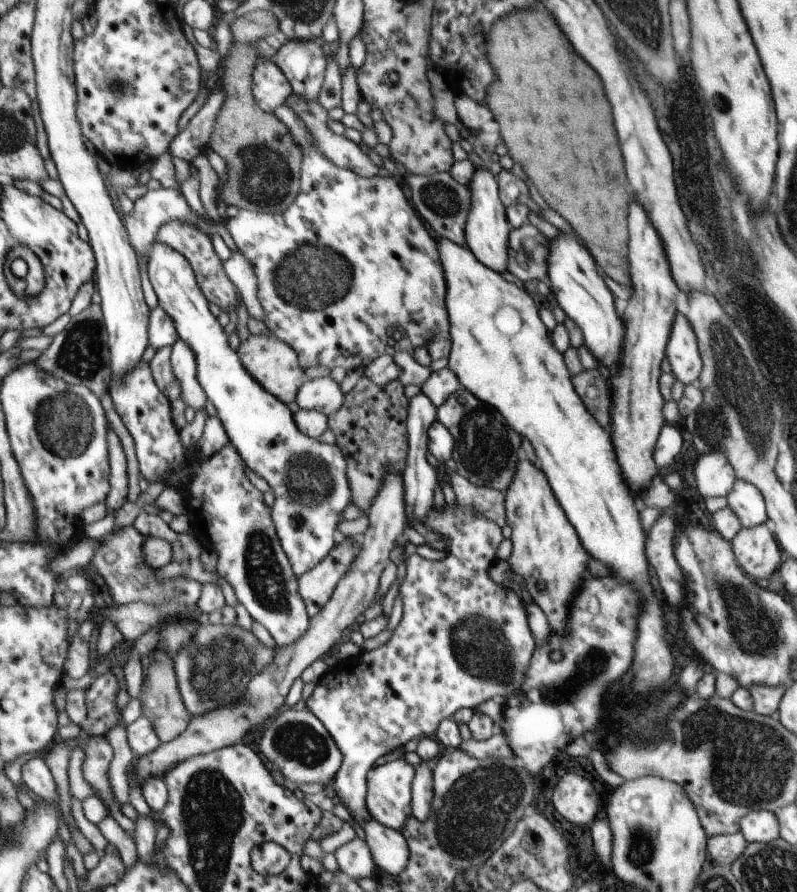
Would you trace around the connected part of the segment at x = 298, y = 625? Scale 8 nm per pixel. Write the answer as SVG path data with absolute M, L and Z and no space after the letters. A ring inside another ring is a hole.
M229 442L216 454L207 460L201 460L197 468L189 472L189 494L191 502L199 518L205 520L208 538L203 538L202 545L206 550L213 550L218 554L217 574L226 580L234 590L238 601L249 610L254 621L263 624L277 642L277 647L285 648L298 643L310 629L310 614L307 612L306 601L299 592L299 580L293 572L293 566L279 540L275 522L273 522L272 508L265 506L263 492L255 488L245 476L246 462L237 453L237 448Z

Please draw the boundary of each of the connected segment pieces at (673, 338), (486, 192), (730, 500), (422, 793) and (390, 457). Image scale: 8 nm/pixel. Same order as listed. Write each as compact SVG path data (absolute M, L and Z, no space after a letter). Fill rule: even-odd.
M680 313L675 316L666 346L666 358L674 380L679 380L683 386L700 386L697 376L702 372L702 358L696 339L685 317Z
M474 168L471 182L468 184L469 198L467 216L465 216L465 246L482 264L493 272L507 274L507 244L509 243L509 226L506 220L505 206L497 198L497 182L487 170Z
M736 478L725 497L727 506L738 516L743 527L751 528L768 522L764 500L753 484Z
M425 761L414 766L410 789L410 810L415 820L425 820L425 816L429 814L432 796L431 776L431 769Z
M360 377L354 388L345 394L341 410L329 415L329 429L336 437L336 444L347 459L347 478L351 500L357 508L367 513L383 484L383 474L395 470L402 474L406 466L407 398L397 380L375 385L369 378Z

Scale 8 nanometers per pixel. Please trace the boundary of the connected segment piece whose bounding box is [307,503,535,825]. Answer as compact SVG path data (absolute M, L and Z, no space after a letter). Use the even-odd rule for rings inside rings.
M444 506L441 512L437 510L429 510L429 514L425 516L427 526L431 528L443 529L449 539L451 540L450 547L445 550L446 556L443 560L431 561L424 560L418 555L410 553L405 562L405 576L399 585L399 596L401 596L401 606L403 607L403 614L401 620L399 620L397 626L393 629L391 638L385 642L382 646L366 652L361 650L354 658L347 660L343 663L338 663L336 666L328 669L327 672L316 683L316 687L307 700L307 708L319 718L327 731L333 736L333 740L337 744L339 750L344 756L343 765L335 778L335 789L340 802L348 810L349 814L353 816L355 822L359 825L363 822L367 822L371 816L367 812L366 807L366 776L369 774L370 769L375 760L380 756L383 756L389 752L394 752L397 749L401 749L408 741L417 739L421 736L431 736L438 729L438 725L442 723L444 719L450 719L451 714L455 710L461 708L469 708L471 710L476 709L481 702L487 702L487 700L500 700L505 701L505 698L513 696L519 690L519 686L523 684L525 680L525 672L527 672L527 666L529 666L529 658L535 650L535 643L533 642L533 636L529 632L530 628L526 620L526 610L523 606L522 600L511 589L505 588L501 584L495 584L489 576L487 576L487 568L491 567L491 564L495 562L495 550L501 543L502 534L499 526L485 520L481 514L477 514L473 508L467 508L467 506Z

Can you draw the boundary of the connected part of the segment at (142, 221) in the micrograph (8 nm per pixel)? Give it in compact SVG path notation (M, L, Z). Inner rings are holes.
M160 186L157 190L151 190L143 195L141 198L137 199L134 202L134 209L126 216L124 216L125 228L129 232L131 245L134 246L137 253L141 253L149 256L149 251L154 244L155 236L161 228L168 223L175 222L188 222L201 228L205 234L208 234L209 237L214 237L217 240L216 236L216 226L209 218L209 216L199 215L193 206L189 206L189 202L185 195L182 193L179 188L177 189L166 189L163 186Z

